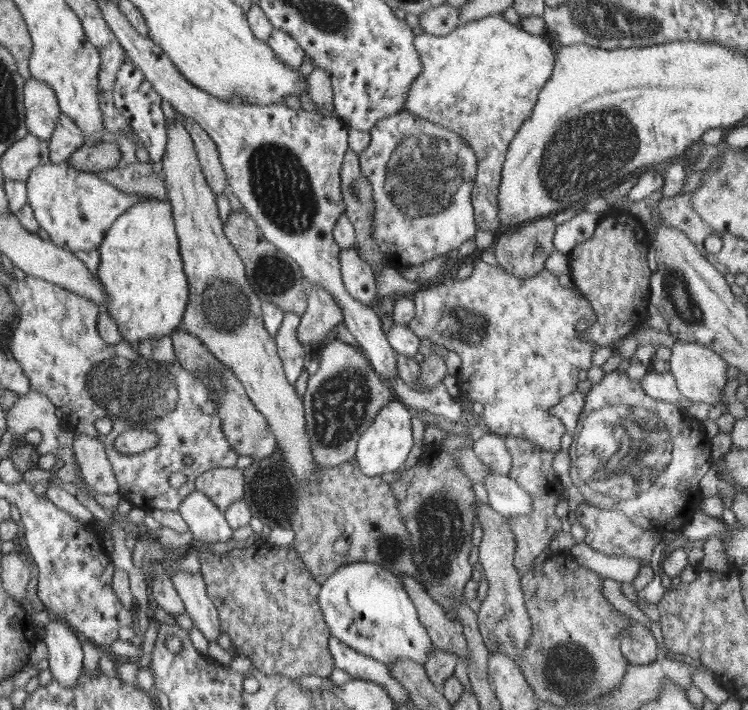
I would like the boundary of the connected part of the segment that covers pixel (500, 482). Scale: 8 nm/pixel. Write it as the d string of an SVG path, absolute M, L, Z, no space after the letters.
M489 473L485 480L489 504L505 517L523 516L534 510L530 493L508 475Z

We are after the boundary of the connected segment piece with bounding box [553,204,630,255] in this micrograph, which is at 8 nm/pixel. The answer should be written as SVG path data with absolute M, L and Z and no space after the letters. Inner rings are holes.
M620 206L620 208L609 208L605 212L589 213L584 211L570 218L568 222L560 224L556 228L556 234L553 239L553 245L559 253L568 255L572 249L576 248L581 242L592 238L595 234L596 226L601 222L607 214L614 211L630 212L628 206Z

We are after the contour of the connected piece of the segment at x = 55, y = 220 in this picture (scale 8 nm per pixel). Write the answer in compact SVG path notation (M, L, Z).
M49 162L47 165L40 166L32 171L26 183L27 204L32 207L40 228L48 233L50 240L56 246L64 247L73 252L91 251L94 248L98 250L102 244L102 239L104 239L105 232L112 227L118 216L124 214L134 203L142 199L152 199L152 196L149 195L126 194L102 179L98 174L70 168L67 162L60 164Z

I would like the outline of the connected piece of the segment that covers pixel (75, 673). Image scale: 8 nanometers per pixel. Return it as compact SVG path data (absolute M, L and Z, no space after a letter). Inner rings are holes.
M53 618L46 625L46 638L43 642L48 647L49 668L52 676L62 686L76 686L80 676L83 652L79 636L64 621Z

